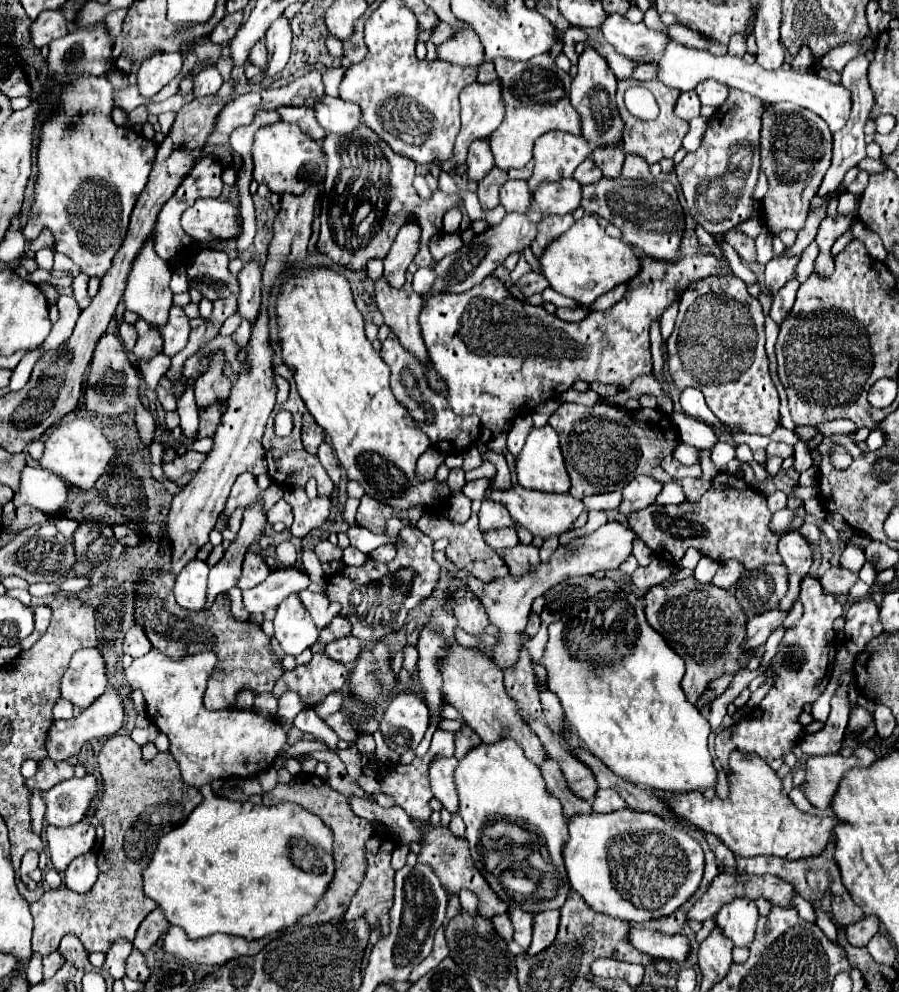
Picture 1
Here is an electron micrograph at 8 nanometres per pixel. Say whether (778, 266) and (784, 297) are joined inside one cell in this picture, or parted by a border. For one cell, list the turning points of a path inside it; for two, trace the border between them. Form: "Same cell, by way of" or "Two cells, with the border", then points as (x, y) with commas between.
Two cells, with the border (773, 295), (776, 292), (778, 292), (778, 290), (782, 288), (783, 285), (786, 285), (787, 281), (790, 281), (791, 279), (794, 279), (796, 277)

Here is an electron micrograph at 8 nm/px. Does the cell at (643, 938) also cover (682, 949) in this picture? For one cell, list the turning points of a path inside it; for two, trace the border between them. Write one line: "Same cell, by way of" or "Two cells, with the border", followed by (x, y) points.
Same cell, by way of (663, 948)

